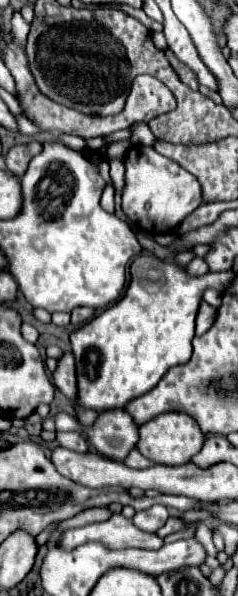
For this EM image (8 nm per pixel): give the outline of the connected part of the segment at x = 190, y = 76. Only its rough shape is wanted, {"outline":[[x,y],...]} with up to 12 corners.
{"outline":[[172,51],[166,57],[172,69],[178,73],[180,81],[192,91],[198,91],[194,73],[184,67]]}

